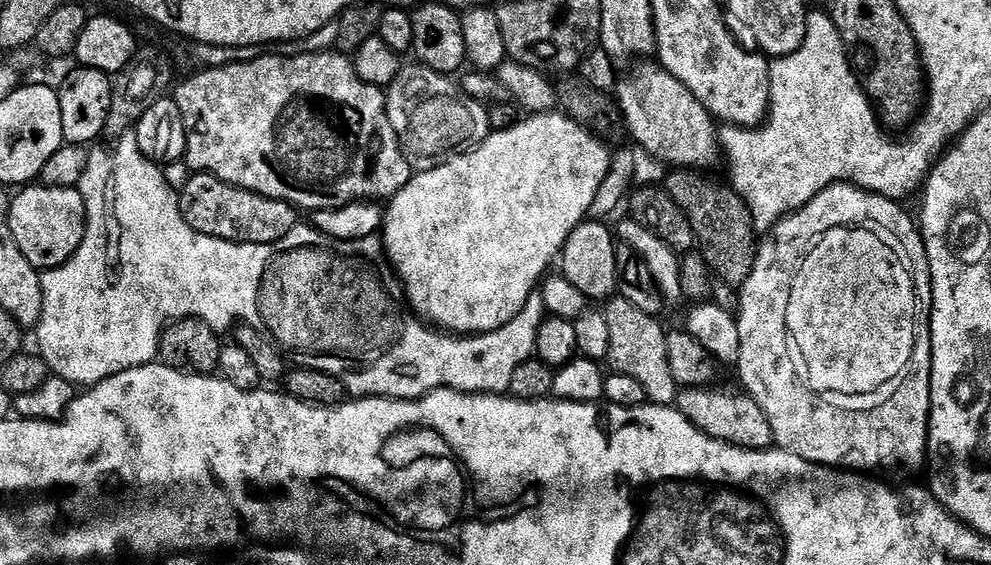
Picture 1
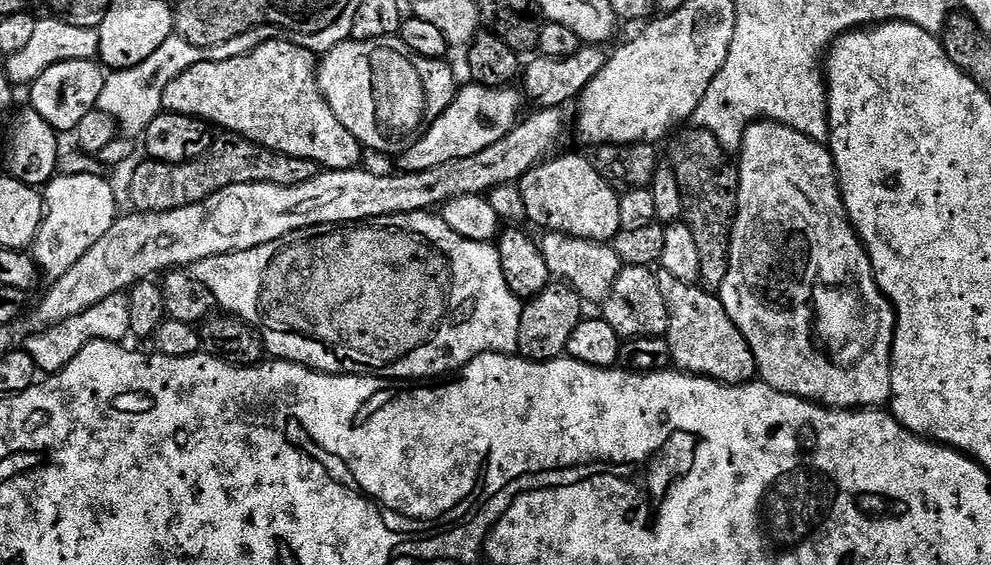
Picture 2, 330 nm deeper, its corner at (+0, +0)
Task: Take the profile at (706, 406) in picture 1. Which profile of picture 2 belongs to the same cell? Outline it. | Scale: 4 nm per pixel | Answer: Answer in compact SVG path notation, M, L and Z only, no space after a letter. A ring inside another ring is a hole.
M656 272L662 298L666 298L669 328L666 335L673 365L689 376L704 376L721 384L751 384L757 379L756 359L746 338L734 326L719 295L696 284L683 284L674 274Z

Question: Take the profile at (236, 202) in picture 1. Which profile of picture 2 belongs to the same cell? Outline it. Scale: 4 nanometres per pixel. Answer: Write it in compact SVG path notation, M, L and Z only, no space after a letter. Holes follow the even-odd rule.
M224 134L213 143L205 156L190 160L187 164L167 164L161 160L144 158L132 172L132 204L137 213L169 212L182 206L202 202L218 190L231 184L277 184L278 186L302 186L320 175L320 165L306 158L294 158L281 152L271 152L248 140L245 136Z

